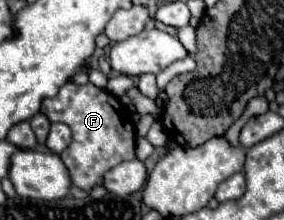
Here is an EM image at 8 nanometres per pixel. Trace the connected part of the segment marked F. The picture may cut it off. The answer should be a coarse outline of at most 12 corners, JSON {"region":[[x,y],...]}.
{"region":[[67,82],[43,100],[73,130],[61,152],[91,188],[135,158],[135,122],[117,96]]}

